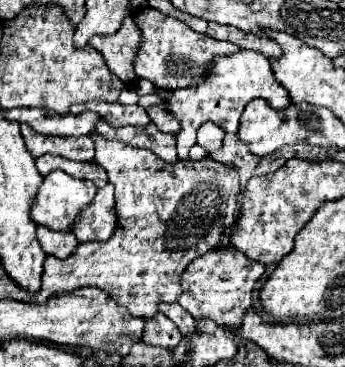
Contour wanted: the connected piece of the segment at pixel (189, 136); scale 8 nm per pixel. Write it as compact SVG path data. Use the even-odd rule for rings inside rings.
M241 50L231 56L217 56L217 60L213 60L209 72L205 76L201 76L199 80L195 80L191 86L177 88L177 90L161 88L157 92L157 96L165 102L167 110L173 116L177 116L177 120L181 120L183 130L177 134L179 158L189 156L189 148L193 146L193 136L197 134L201 124L213 122L219 128L223 128L225 132L237 134L239 118L251 100L255 100L255 98L269 100L269 104L277 110L287 108L291 102L285 88L281 88L281 84L277 84L275 76L269 68L269 60L261 52L253 52L253 50Z

